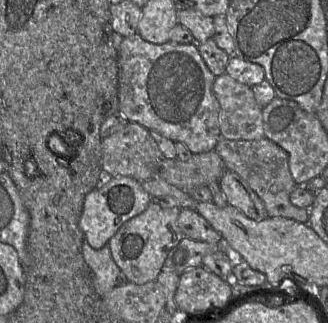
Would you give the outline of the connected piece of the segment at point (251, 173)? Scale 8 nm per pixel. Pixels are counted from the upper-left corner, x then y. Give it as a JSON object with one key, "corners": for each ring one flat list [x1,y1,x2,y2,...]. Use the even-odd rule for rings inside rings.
{"corners":[[220,138,214,151,221,157,228,171,238,174,259,196,270,218,286,218,308,224,309,209,298,208,290,202,295,183,285,150,267,138,259,140,228,140]]}

